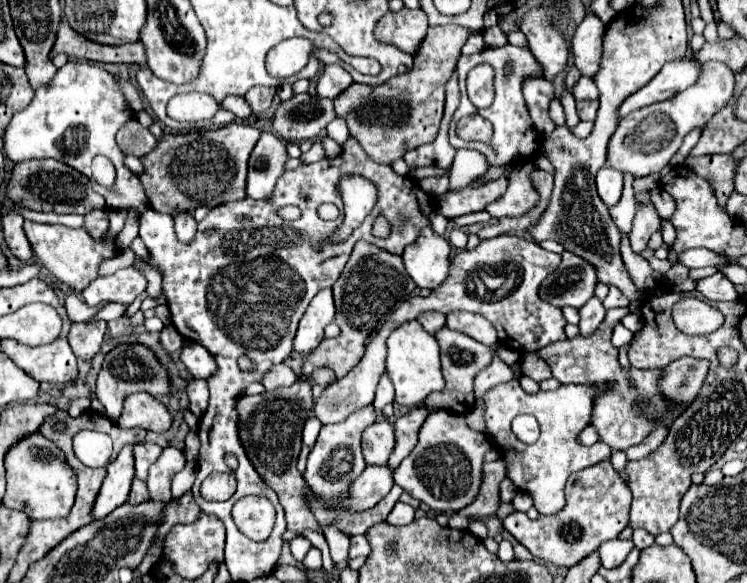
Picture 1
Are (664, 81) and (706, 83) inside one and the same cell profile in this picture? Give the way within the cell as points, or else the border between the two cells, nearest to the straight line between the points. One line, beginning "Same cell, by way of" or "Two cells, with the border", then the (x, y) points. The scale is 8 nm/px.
Two cells, with the border (618, 121), (631, 115), (635, 110), (668, 100), (675, 96), (675, 94), (692, 86), (699, 77), (700, 65)

